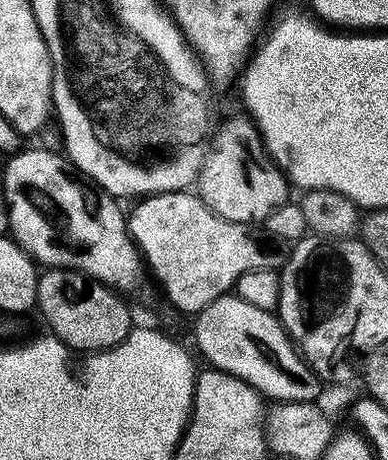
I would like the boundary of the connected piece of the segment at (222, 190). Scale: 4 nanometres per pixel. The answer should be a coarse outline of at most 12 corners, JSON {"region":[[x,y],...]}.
{"region":[[250,117],[218,127],[197,193],[225,220],[263,224],[289,183]]}

